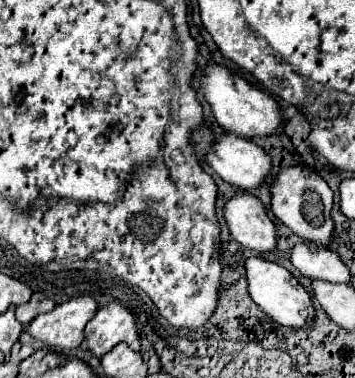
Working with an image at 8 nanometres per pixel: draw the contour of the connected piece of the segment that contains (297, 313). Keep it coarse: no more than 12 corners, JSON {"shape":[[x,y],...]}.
{"shape":[[246,259],[254,303],[282,327],[314,325],[314,303],[288,269]]}

